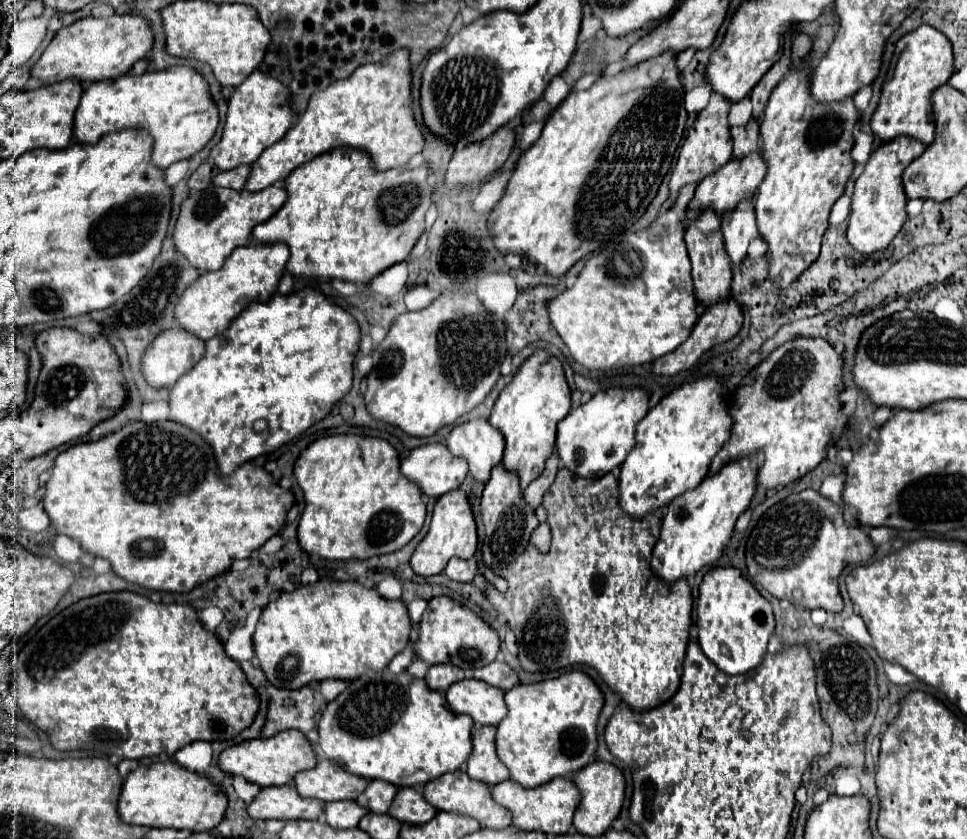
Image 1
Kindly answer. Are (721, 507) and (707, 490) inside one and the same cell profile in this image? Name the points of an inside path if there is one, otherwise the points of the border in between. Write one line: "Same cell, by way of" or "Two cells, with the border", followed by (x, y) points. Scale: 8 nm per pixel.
Same cell, by way of (715, 500)

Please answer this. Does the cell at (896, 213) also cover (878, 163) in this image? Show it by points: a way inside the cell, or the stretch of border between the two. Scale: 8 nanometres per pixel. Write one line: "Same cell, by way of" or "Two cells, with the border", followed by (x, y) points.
Same cell, by way of (887, 164)

